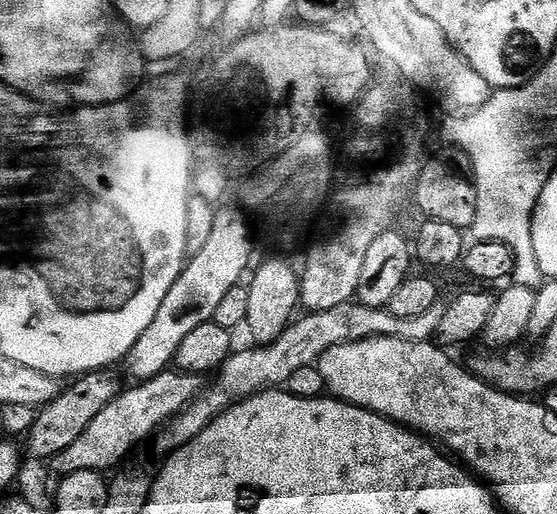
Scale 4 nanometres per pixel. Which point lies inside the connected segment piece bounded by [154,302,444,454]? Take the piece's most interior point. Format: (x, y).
(268, 367)

